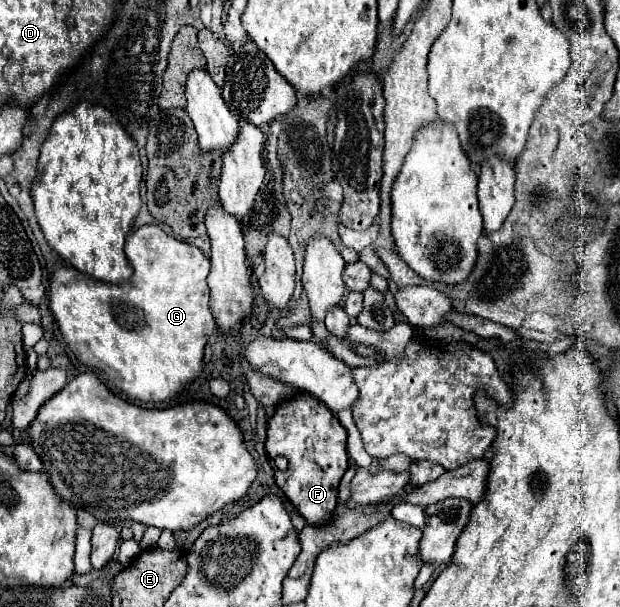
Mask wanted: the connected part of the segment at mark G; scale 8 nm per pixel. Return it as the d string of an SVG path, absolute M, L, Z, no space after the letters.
M144 225L136 231L132 231L126 239L126 255L128 255L128 261L132 263L134 267L134 275L128 283L124 285L110 285L110 283L98 283L78 271L74 271L72 267L58 267L52 277L50 277L50 309L54 313L54 319L68 343L68 347L72 349L72 353L76 355L78 361L82 361L84 365L88 365L92 371L96 371L100 377L108 379L108 387L116 389L118 393L122 393L128 401L136 403L136 405L142 405L142 407L164 407L164 405L170 405L174 403L200 375L202 375L202 359L204 359L204 347L208 343L208 337L216 331L216 325L214 325L214 319L212 319L212 313L210 313L210 307L208 307L208 301L210 301L210 289L208 289L208 283L206 283L206 277L210 273L210 259L196 247L196 245L190 245L190 243L182 243L170 235L166 235L158 225Z

